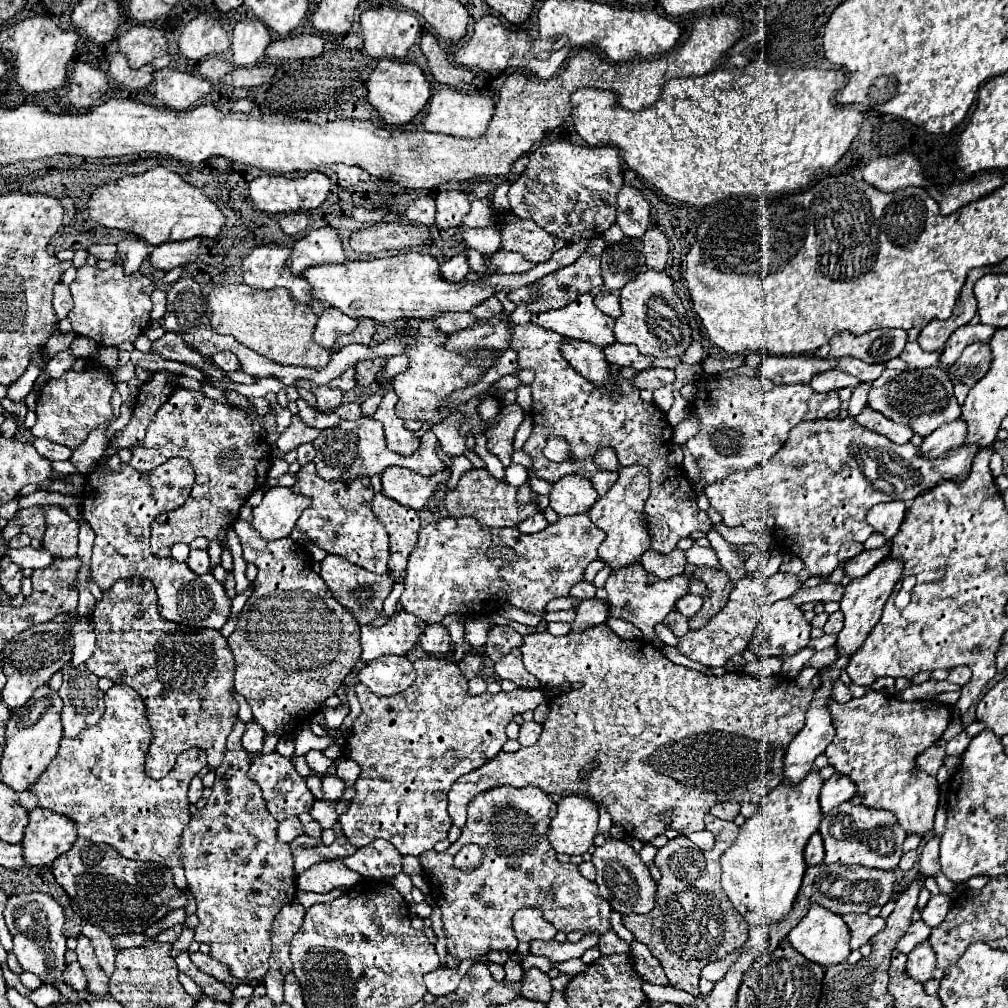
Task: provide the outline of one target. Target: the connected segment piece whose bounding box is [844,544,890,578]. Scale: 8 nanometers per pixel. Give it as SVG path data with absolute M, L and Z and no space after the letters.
M888 544L882 546L882 548L878 548L878 550L864 550L862 554L858 554L856 558L852 558L852 560L848 560L848 562L844 564L846 574L852 576L852 578L864 576L864 574L868 574L876 564L880 564L880 560L884 560L888 554L890 554L890 546L888 546Z

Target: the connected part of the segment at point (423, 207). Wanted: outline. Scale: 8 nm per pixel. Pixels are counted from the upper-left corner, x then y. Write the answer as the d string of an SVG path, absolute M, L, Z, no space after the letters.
M420 196L406 208L406 218L410 222L420 222L426 226L434 224L436 218L436 204L432 196Z

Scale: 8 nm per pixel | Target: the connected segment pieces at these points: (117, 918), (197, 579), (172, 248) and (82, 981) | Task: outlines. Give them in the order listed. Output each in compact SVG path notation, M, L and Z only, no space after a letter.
M78 838L66 854L54 860L52 872L56 882L70 896L72 910L84 922L106 930L110 936L128 932L140 934L160 922L168 912L188 906L188 896L176 888L170 868L154 862L128 860L108 844Z
M172 458L168 462L164 462L162 466L154 468L152 472L138 472L134 470L130 464L122 464L120 472L114 472L108 462L98 464L88 476L86 476L86 488L84 488L84 502L82 502L82 514L84 520L92 526L92 530L96 532L96 540L94 540L94 556L92 556L92 578L94 582L100 586L102 592L110 590L112 584L120 578L132 578L132 576L150 576L150 580L156 586L158 592L158 608L160 614L176 624L188 624L194 628L214 628L220 630L228 616L230 616L230 600L226 596L224 586L212 576L212 574L204 574L198 576L194 574L186 562L176 562L174 558L158 558L152 554L150 550L150 524L154 522L154 518L158 514L164 512L164 508L180 508L186 498L192 492L192 484L194 484L194 468L188 460L184 458Z
M182 240L182 242L160 244L150 254L150 262L154 268L168 272L172 268L194 262L198 258L198 248L200 248L200 240Z
M72 962L72 964L66 966L66 970L64 970L64 982L72 990L76 990L76 992L86 990L86 976L84 976L84 972L82 972L82 968L80 968L78 962Z

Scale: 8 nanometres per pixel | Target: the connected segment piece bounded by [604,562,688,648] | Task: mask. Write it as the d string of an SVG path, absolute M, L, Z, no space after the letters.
M630 564L624 566L620 570L612 570L612 574L606 580L606 592L608 592L608 604L610 604L610 616L614 618L624 618L642 630L644 638L648 642L654 642L654 646L664 648L664 642L660 642L656 638L656 634L652 634L654 626L660 624L668 612L674 610L674 604L678 598L682 598L688 592L688 576L680 574L676 578L668 578L668 580L660 580L658 576L648 574L644 568L640 568L640 564Z

